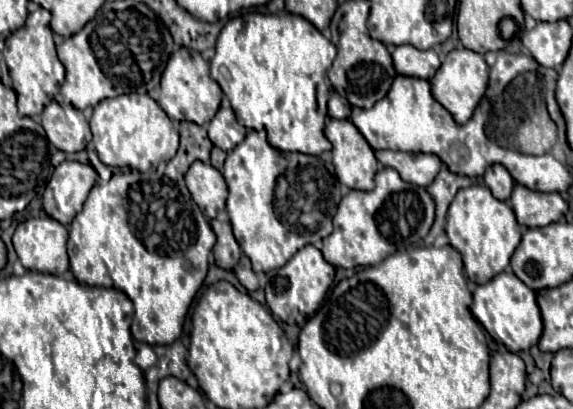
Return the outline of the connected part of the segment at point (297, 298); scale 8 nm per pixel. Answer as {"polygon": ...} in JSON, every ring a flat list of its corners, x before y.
{"polygon":[[310,244,300,248,280,270,274,272,275,279,273,283,264,286,266,304,276,314,280,320,288,324,298,324,304,326,306,320,316,312,316,308,321,306,322,300,325,300,327,294,332,289,335,277,335,267,328,264,322,258,322,252]]}

